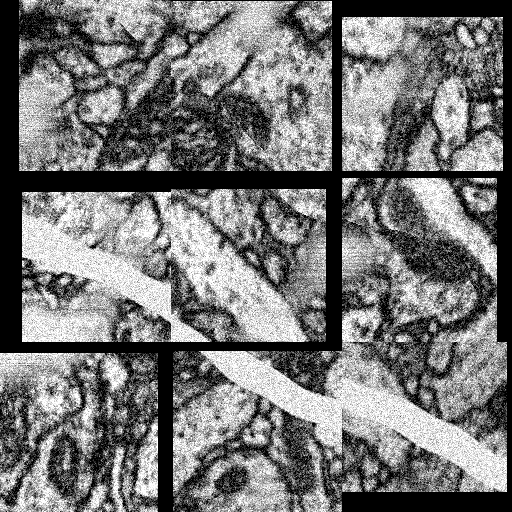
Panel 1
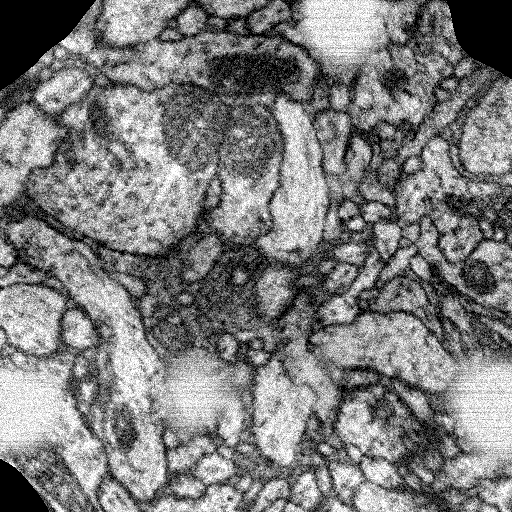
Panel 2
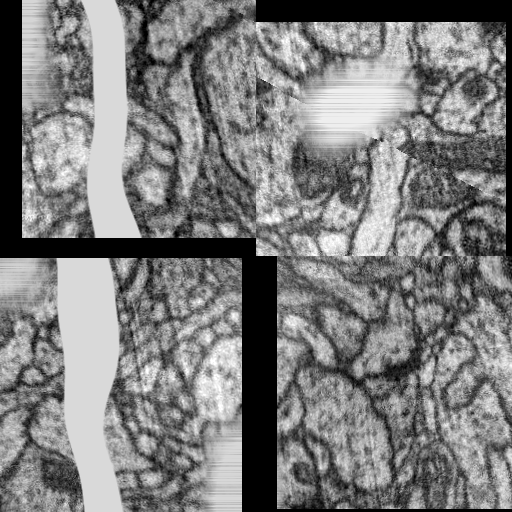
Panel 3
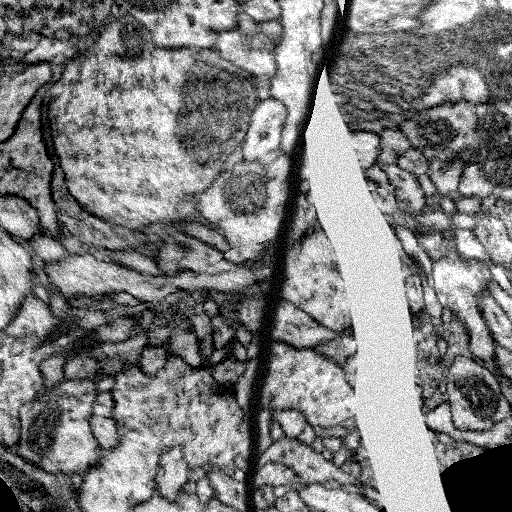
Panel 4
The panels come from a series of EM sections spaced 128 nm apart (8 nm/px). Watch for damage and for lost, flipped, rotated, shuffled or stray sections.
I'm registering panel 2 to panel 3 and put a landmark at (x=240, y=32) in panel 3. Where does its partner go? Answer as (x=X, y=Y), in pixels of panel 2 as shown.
(x=53, y=143)

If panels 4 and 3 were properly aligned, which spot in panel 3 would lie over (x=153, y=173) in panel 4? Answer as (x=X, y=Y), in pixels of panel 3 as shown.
(x=269, y=182)

